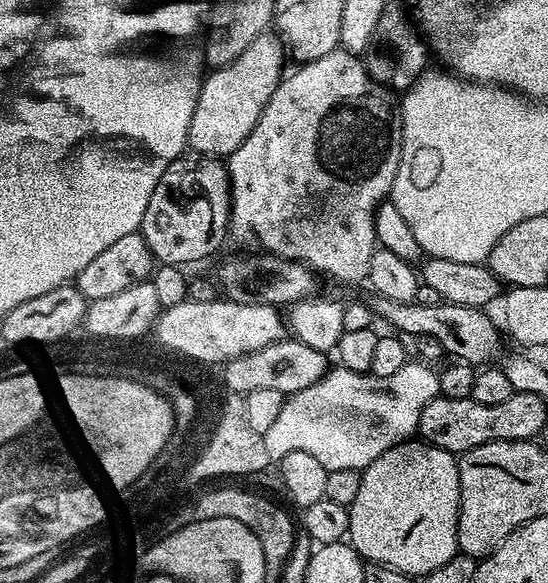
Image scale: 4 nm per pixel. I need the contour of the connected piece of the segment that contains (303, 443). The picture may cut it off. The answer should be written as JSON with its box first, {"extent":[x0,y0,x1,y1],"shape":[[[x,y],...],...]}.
{"extent":[263,361,441,472],"shape":[[[409,361],[388,379],[377,378],[369,373],[350,371],[339,365],[328,370],[323,379],[309,389],[301,389],[296,395],[284,398],[283,407],[277,413],[273,425],[263,435],[263,444],[271,461],[278,461],[289,453],[300,451],[309,453],[325,465],[329,472],[333,469],[353,469],[362,472],[381,453],[400,442],[401,436],[395,432],[395,418],[400,415],[407,419],[411,411],[407,408],[407,399],[403,395],[423,395],[422,397],[435,397],[441,393],[438,372],[423,361]]]}

